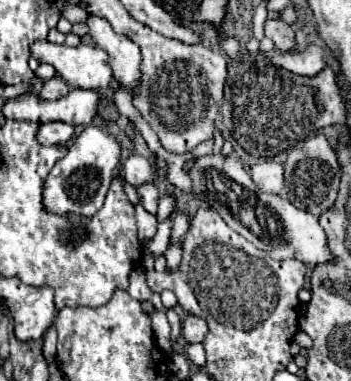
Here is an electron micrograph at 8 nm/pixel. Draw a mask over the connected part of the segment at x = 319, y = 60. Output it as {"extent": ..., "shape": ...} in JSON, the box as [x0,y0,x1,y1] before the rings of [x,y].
{"extent":[266,45,326,77],"shape":[[[308,45],[302,53],[280,53],[274,49],[266,53],[266,61],[274,65],[282,65],[284,69],[290,69],[292,73],[306,77],[312,77],[314,73],[320,73],[326,67],[324,51],[316,45]]]}

